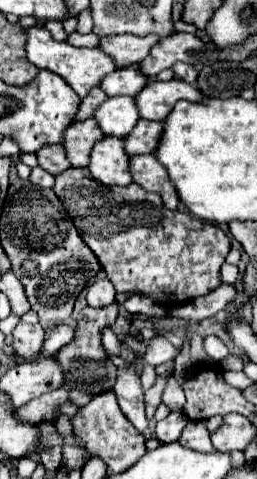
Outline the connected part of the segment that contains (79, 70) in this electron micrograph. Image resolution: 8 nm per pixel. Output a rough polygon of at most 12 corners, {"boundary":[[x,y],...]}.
{"boundary":[[36,25],[28,59],[80,97],[116,69],[100,49],[78,49]]}

